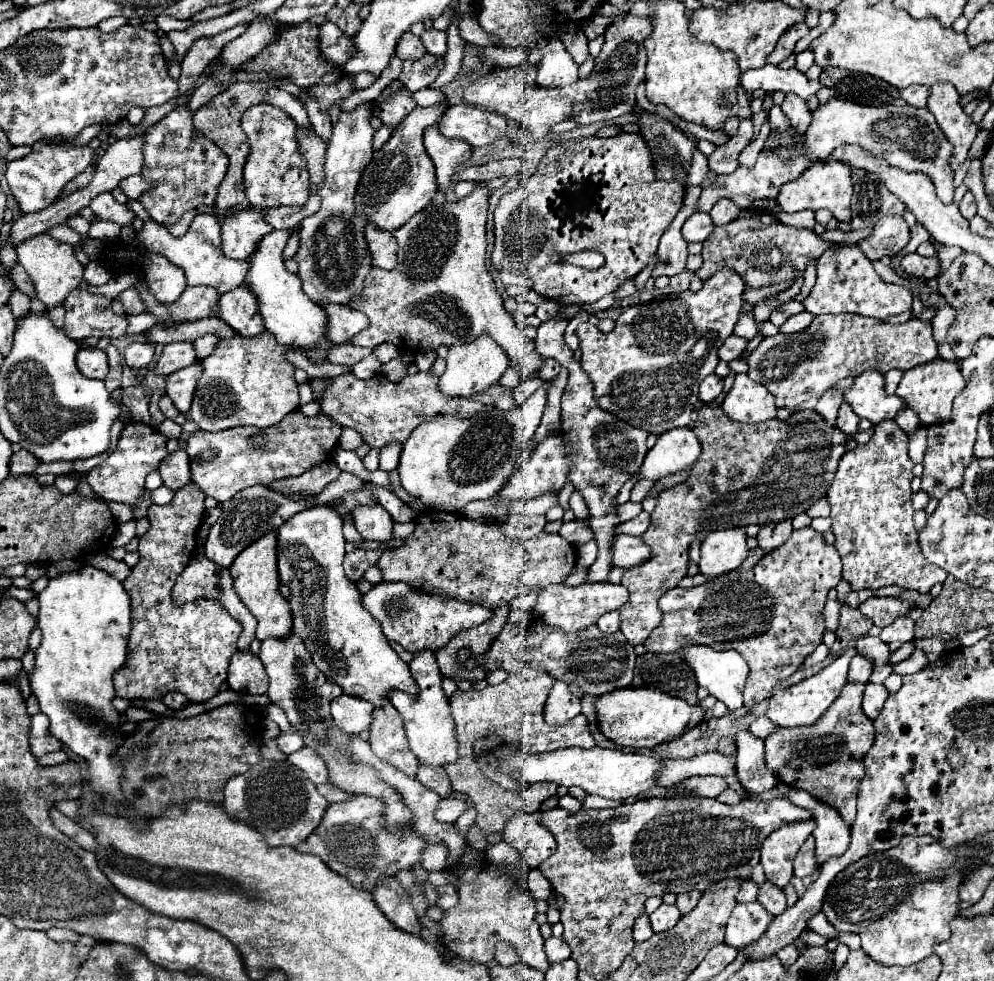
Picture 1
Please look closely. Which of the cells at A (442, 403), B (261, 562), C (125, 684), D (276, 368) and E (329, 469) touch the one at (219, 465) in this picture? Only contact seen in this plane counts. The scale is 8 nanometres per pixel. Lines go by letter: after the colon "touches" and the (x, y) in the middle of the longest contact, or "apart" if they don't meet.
A: touches (331, 418)
B: apart
C: touches (199, 487)
D: touches (248, 424)
E: touches (301, 473)

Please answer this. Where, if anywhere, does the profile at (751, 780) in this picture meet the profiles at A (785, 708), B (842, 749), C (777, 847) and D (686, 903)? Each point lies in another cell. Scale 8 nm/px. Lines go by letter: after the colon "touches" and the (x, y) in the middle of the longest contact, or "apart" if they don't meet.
A: apart
B: touches (766, 764)
C: apart
D: apart

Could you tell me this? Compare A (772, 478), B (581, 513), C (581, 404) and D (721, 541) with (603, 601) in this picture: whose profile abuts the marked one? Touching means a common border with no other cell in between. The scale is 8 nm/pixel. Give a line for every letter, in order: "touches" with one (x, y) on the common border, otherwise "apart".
A: touches (627, 597)
B: apart
C: touches (595, 582)
D: apart

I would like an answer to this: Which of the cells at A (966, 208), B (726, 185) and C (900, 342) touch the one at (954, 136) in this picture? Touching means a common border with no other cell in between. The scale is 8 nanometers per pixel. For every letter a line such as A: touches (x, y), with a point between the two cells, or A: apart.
A: apart
B: touches (945, 138)
C: apart

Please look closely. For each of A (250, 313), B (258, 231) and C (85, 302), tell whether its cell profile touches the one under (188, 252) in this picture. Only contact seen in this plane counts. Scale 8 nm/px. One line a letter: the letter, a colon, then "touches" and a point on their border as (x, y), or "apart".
A: touches (230, 290)
B: touches (221, 246)
C: apart

